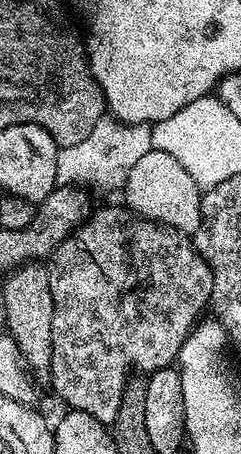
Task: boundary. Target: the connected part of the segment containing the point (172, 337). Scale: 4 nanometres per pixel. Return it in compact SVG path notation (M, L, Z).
M123 208L121 209L100 209L97 213L95 210L61 245L56 247L46 265L50 295L54 299L52 367L50 370L52 389L68 404L69 410L77 409L86 415L94 415L94 419L98 419L106 426L111 426L112 421L118 415L118 407L122 403L122 391L126 387L128 378L133 376L134 371L140 375L147 375L156 369L169 368L179 358L182 343L187 339L194 322L201 316L199 315L200 308L203 305L205 308L212 297L212 272L208 264L200 258L200 254L189 242L188 245L184 242L187 240L177 230L167 225L158 225L155 221L146 221L135 215L129 215Z

